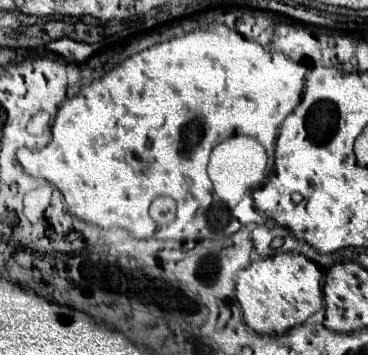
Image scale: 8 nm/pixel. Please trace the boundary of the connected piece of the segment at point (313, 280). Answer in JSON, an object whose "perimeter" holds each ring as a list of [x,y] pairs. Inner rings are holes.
{"perimeter":[[[275,254],[251,262],[237,278],[237,300],[243,310],[245,324],[265,336],[285,334],[293,326],[305,322],[309,316],[323,308],[321,270],[303,254]]]}

